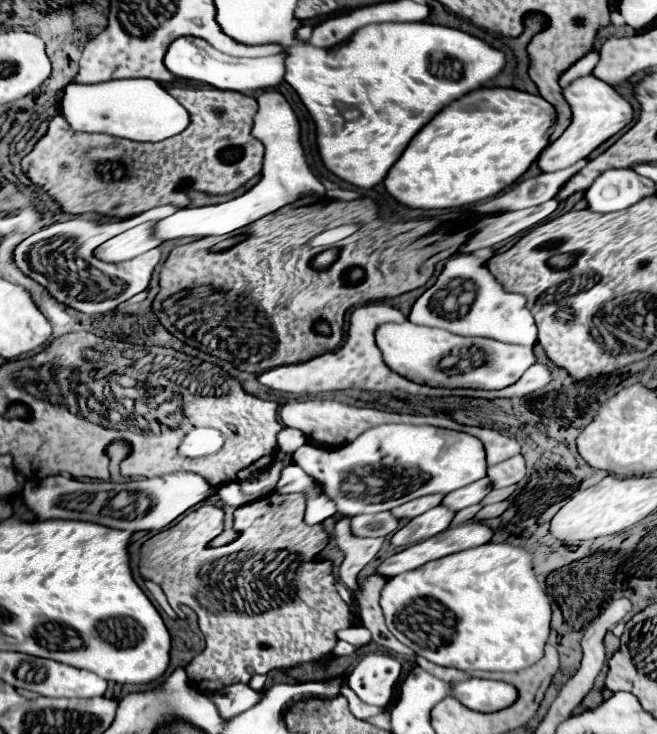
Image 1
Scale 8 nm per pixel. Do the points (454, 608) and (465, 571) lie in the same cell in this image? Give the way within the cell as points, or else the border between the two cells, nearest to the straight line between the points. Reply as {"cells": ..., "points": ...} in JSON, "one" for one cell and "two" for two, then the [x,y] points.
{"cells":"one","points":[[458,590]]}

